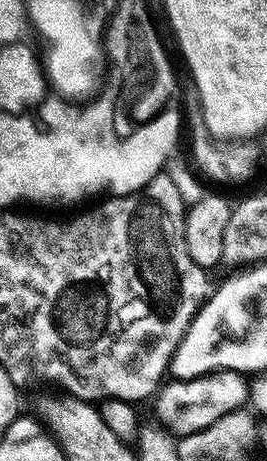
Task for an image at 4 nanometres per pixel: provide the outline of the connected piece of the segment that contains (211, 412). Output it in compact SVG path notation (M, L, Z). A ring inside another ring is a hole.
M214 370L202 378L169 380L155 395L157 418L162 427L174 436L194 434L219 420L223 416L240 410L249 402L250 383L246 375L235 370Z

